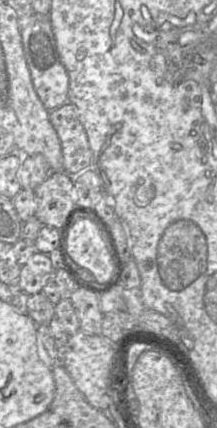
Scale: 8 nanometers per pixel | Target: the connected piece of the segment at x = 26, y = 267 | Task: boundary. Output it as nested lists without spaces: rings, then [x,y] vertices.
[[[36,252],[22,265],[19,283],[24,293],[40,293],[52,277],[53,265],[48,254]]]

